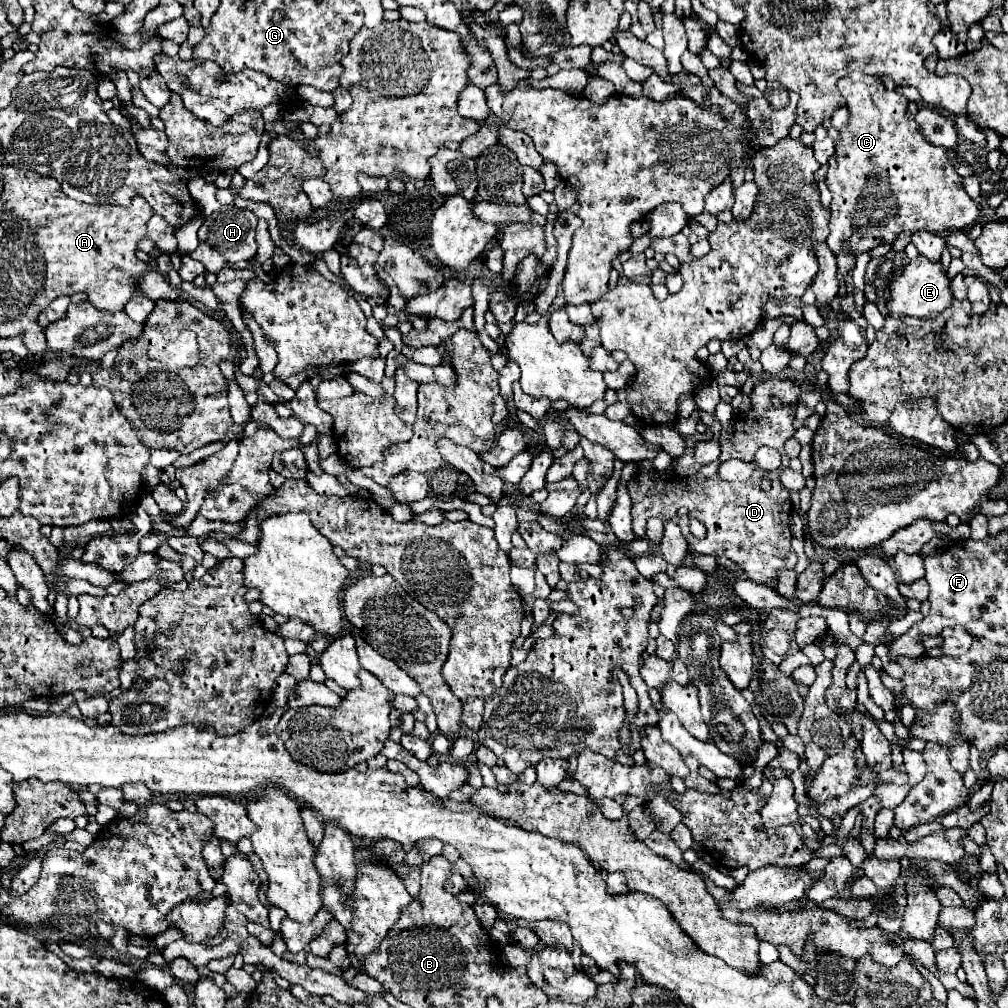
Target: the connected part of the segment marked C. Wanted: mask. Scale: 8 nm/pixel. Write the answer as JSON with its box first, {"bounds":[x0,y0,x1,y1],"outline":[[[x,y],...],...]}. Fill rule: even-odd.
{"bounds":[826,73,980,297],"outline":[[[852,73],[838,81],[838,89],[846,99],[850,119],[848,127],[840,129],[840,139],[836,141],[836,155],[830,157],[826,183],[832,191],[830,203],[830,235],[826,239],[828,247],[838,259],[838,295],[846,297],[844,277],[854,269],[856,255],[866,253],[882,243],[892,243],[902,231],[932,231],[932,233],[950,233],[950,231],[966,231],[974,227],[980,219],[980,211],[976,203],[966,195],[962,177],[956,173],[952,159],[948,157],[948,149],[936,147],[924,139],[920,125],[914,119],[906,117],[908,99],[896,91],[886,91],[884,85],[864,73]],[[844,243],[850,245],[852,253],[844,249]]]}

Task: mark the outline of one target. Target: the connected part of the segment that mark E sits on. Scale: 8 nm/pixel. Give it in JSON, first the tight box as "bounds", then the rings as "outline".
{"bounds":[886,255,952,319],"outline":[[[922,255],[910,261],[910,265],[904,269],[902,275],[892,279],[892,287],[888,287],[888,293],[890,293],[890,299],[886,303],[886,311],[890,317],[896,317],[896,319],[904,319],[904,317],[934,319],[946,307],[950,307],[950,301],[952,301],[950,279],[946,277],[942,263],[932,263]]]}

